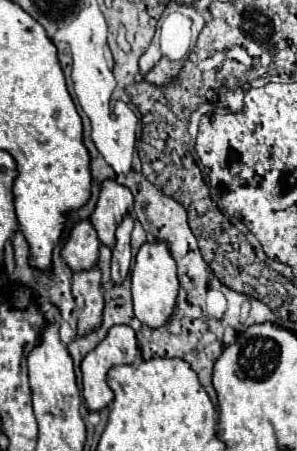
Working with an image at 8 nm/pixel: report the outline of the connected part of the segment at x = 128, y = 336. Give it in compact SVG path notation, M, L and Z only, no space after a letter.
M113 326L107 334L107 338L95 348L91 350L83 362L81 362L81 372L83 372L83 398L89 410L103 410L111 400L113 400L113 390L107 386L107 372L113 366L121 366L121 364L133 364L139 356L139 346L137 346L137 338L135 332L129 326Z

